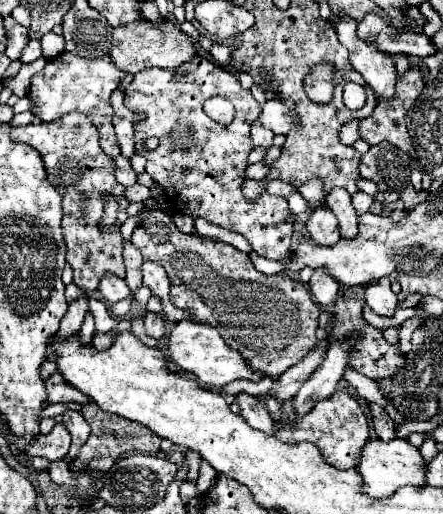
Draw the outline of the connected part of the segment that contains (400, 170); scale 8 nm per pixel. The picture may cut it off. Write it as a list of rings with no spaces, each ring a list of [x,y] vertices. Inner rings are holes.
[[[392,144],[370,146],[360,158],[360,174],[378,184],[378,190],[394,190],[410,210],[414,204],[426,200],[426,192],[416,192],[410,182],[410,156]]]

